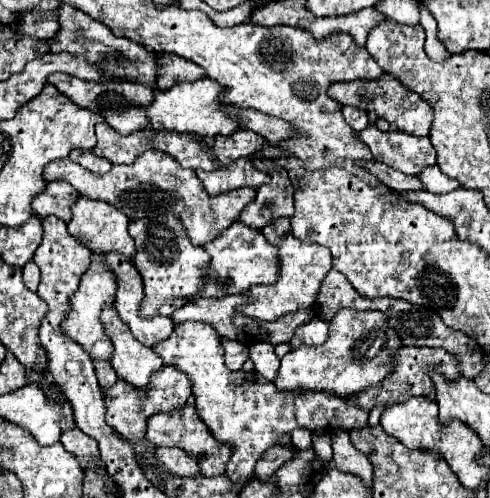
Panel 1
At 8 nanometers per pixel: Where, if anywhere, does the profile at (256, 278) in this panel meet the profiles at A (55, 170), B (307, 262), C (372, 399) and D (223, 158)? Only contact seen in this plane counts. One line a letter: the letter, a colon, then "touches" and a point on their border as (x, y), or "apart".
A: touches (219, 234)
B: touches (278, 262)
C: apart
D: apart

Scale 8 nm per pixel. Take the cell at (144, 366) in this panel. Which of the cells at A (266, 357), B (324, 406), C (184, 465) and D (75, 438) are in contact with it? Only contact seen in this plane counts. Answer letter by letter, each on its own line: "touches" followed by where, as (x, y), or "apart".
A: apart
B: touches (158, 355)
C: apart
D: apart

